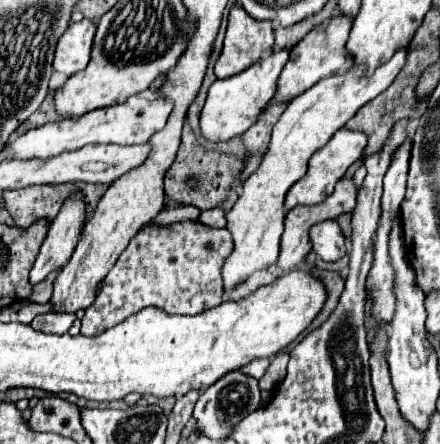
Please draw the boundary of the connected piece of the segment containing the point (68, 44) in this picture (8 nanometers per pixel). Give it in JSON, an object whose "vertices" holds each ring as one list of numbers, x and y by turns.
{"vertices":[[83,18,81,22,69,24,65,34,57,42,53,70,63,72,67,76,83,70,89,62,95,28,97,26,87,18]]}

